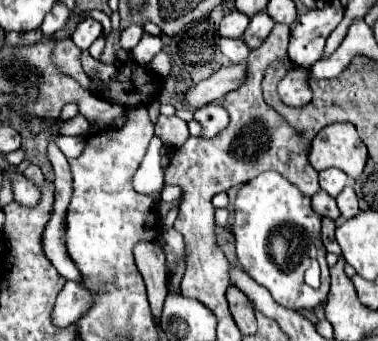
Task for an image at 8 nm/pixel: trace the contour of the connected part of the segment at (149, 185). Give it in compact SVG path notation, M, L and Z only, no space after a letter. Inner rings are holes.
M153 136L149 150L147 150L147 156L143 158L143 162L133 178L133 186L137 192L151 194L151 192L157 192L163 188L163 170L159 164L159 150L161 150L159 138Z

